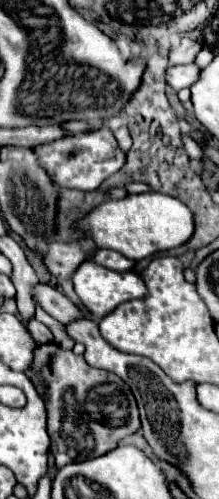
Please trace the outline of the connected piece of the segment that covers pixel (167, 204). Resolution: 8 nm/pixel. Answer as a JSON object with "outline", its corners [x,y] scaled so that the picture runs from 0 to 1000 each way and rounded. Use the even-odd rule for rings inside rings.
{"outline":[[[680,383],[644,391],[580,391],[543,403],[479,403],[370,443],[370,459],[388,459],[397,471],[434,479],[443,495],[516,499],[571,515],[635,523],[699,507],[826,495],[872,479],[890,451],[872,419],[836,411],[817,399],[744,391],[726,383]]]}

